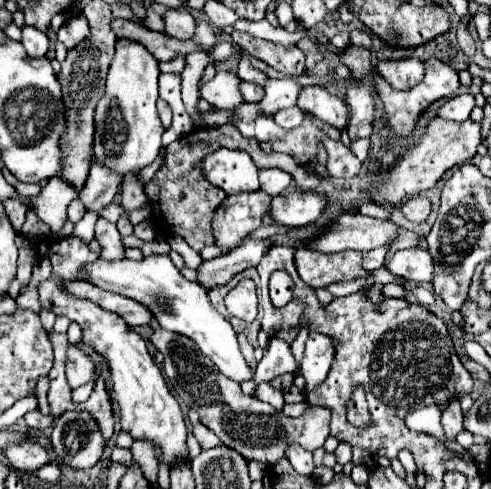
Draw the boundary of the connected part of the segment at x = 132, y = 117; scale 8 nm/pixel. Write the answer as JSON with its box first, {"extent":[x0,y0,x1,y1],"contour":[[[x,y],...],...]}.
{"extent":[95,39,163,175],"contour":[[[119,39],[115,47],[115,57],[107,73],[105,93],[95,109],[95,159],[109,169],[125,175],[131,171],[141,171],[157,155],[161,147],[163,125],[157,115],[157,59],[137,41]]]}

